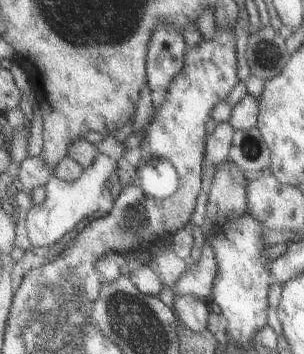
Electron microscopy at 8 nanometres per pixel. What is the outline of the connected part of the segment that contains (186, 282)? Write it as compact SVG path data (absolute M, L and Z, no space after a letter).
M206 252L197 261L188 264L173 289L181 296L193 296L205 300L211 297L216 271L215 258Z

